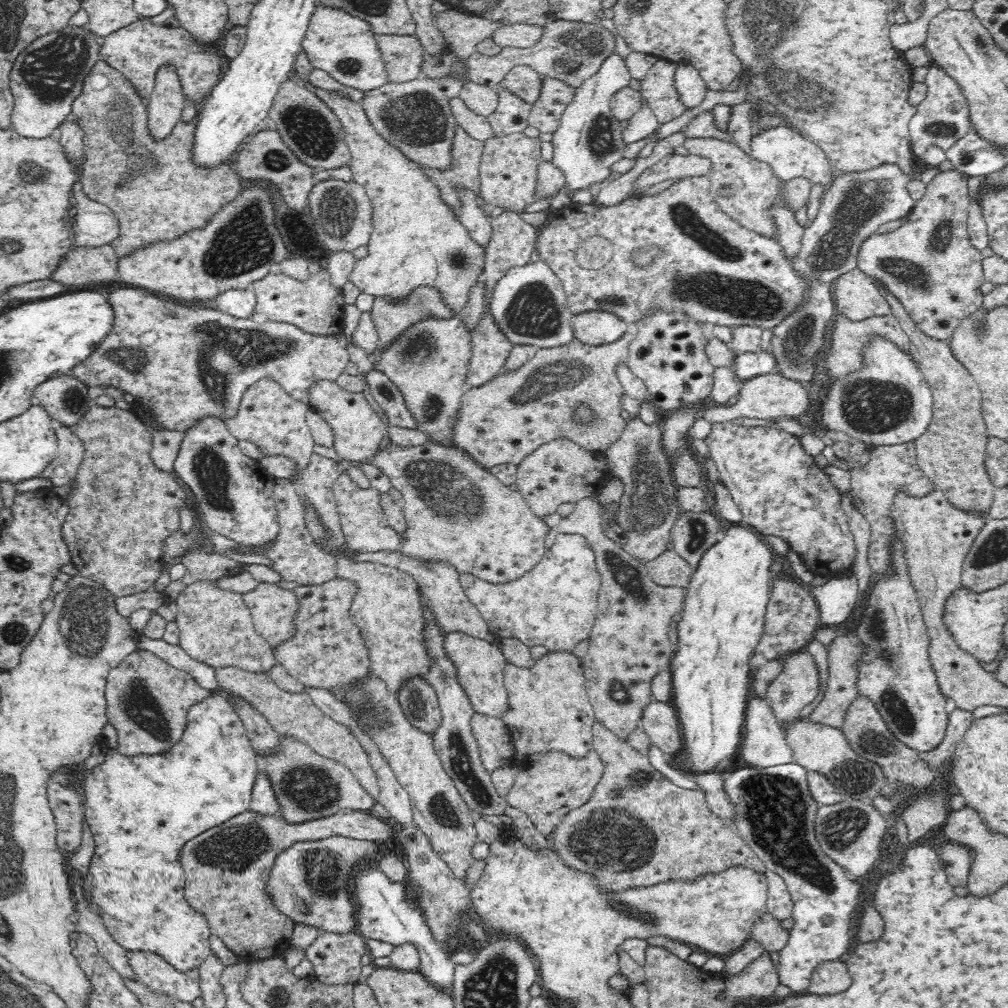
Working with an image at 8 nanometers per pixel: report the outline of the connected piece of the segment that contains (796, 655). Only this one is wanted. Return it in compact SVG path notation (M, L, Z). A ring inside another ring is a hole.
M805 649L782 656L782 671L767 687L767 700L779 721L790 722L798 717L800 710L812 704L820 692L820 674L812 654Z

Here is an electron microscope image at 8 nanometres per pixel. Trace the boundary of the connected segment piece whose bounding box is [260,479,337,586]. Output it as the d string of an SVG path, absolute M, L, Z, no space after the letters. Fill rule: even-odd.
M275 479L273 494L279 516L279 531L266 548L260 548L260 554L272 560L269 568L278 573L281 580L298 582L302 586L318 586L332 580L336 577L336 557L316 545L305 522L303 504L297 496L292 480Z

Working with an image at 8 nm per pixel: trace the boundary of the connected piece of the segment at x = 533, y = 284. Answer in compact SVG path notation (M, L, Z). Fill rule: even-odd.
M543 260L514 266L496 282L487 308L500 331L514 345L536 345L552 348L568 344L575 336L571 323L573 314L560 279Z

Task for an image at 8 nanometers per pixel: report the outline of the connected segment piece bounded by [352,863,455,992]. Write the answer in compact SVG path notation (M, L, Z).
M364 863L359 866L352 883L354 900L358 904L358 933L366 940L389 942L395 947L411 942L418 949L420 957L417 972L424 975L434 987L452 992L455 965L450 959L450 951L434 939L430 928L425 924L423 913L417 908L417 904L412 904L413 898L410 897L406 880L394 882L377 864Z

